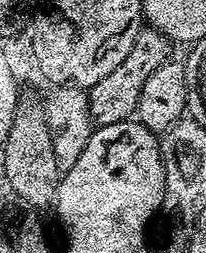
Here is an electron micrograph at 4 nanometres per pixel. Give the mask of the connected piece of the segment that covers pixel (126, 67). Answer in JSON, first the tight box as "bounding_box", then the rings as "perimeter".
{"bounding_box":[87,27,170,126],"perimeter":[[[143,27],[139,31],[131,51],[127,51],[127,59],[123,59],[123,63],[119,63],[119,67],[115,67],[111,75],[103,75],[103,79],[99,79],[99,83],[95,83],[87,91],[89,116],[92,117],[94,126],[123,123],[136,114],[143,83],[147,83],[147,79],[151,79],[151,75],[159,71],[165,61],[170,60],[169,48],[170,42],[156,29]]]}

